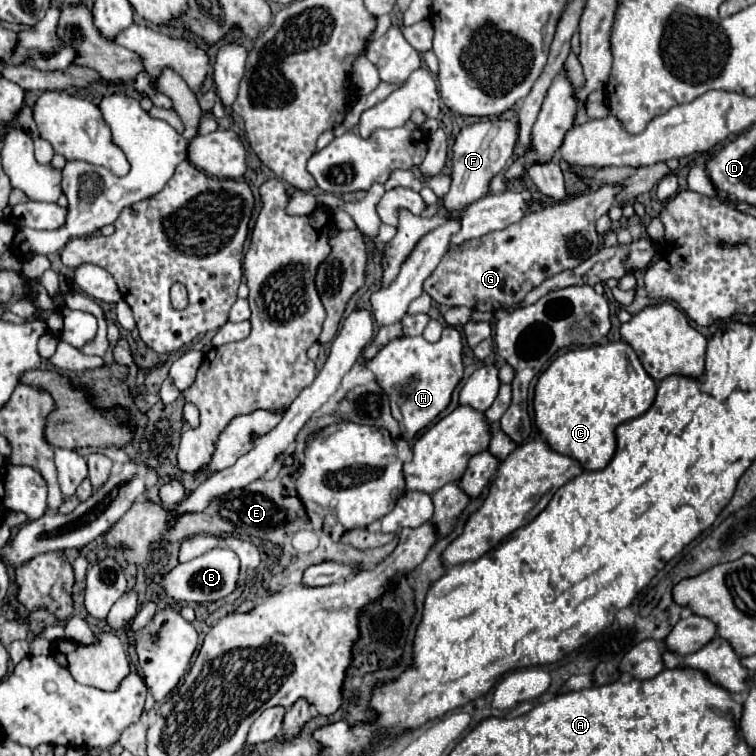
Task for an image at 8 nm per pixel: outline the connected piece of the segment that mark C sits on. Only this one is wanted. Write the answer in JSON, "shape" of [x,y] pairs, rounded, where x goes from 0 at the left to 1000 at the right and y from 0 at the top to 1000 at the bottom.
{"shape":[[[806,452],[800,458],[779,458],[779,460],[761,460],[739,474],[734,474],[726,487],[713,497],[708,508],[708,558],[721,577],[724,587],[739,598],[758,603],[769,611],[774,622],[798,622],[813,595],[816,595],[816,577],[813,566],[829,556],[837,556],[853,548],[861,534],[866,532],[869,508],[848,484],[840,463],[829,452]]]}

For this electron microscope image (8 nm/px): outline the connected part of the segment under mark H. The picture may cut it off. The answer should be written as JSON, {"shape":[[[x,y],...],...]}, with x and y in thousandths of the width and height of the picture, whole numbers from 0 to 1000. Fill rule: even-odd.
{"shape":[[[591,431],[586,437],[583,450],[575,452],[575,455],[565,452],[560,444],[522,447],[512,458],[507,458],[493,476],[483,479],[483,484],[488,489],[493,489],[493,495],[499,497],[499,505],[504,508],[504,513],[509,519],[515,519],[520,550],[522,550],[522,540],[530,542],[530,550],[533,550],[530,566],[533,566],[533,574],[536,574],[538,582],[546,582],[552,577],[552,571],[557,571],[565,561],[570,561],[594,537],[597,521],[604,513],[604,508],[610,505],[610,500],[612,500],[612,476],[610,476],[610,471],[612,471],[612,447],[610,447],[610,439],[604,434]]]}

